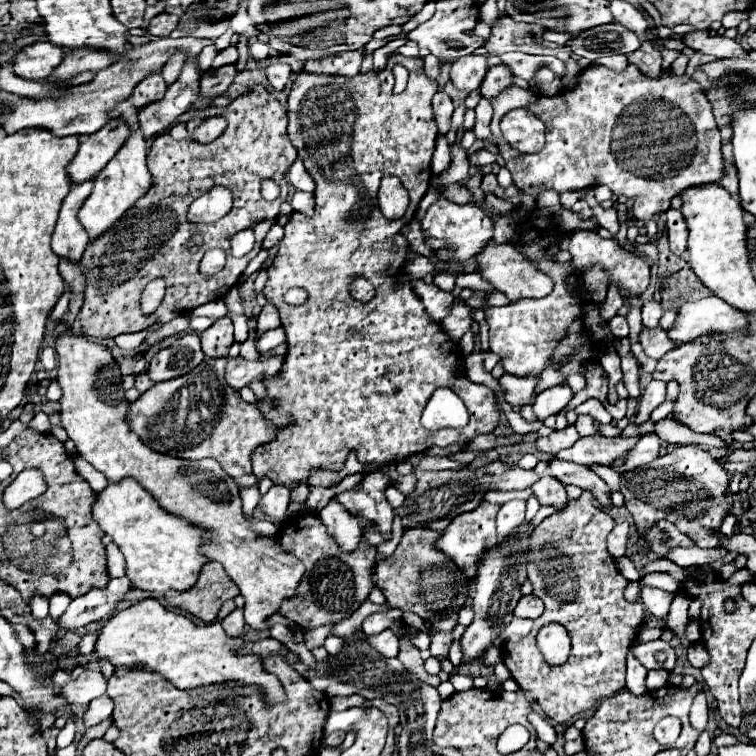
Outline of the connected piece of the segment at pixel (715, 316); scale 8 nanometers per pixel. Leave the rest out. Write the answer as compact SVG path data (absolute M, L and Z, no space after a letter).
M707 296L699 302L685 302L677 310L677 324L667 336L673 340L673 346L683 346L689 340L705 334L707 330L731 334L737 330L747 330L747 314L735 310L717 296Z

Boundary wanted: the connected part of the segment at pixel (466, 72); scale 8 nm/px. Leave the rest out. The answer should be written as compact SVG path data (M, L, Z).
M469 54L453 62L449 76L455 88L471 92L471 90L479 90L485 74L487 74L487 56Z

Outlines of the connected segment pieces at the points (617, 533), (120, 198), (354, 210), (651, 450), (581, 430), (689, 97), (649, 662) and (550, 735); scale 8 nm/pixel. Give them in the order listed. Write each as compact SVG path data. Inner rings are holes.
M628 523L617 524L607 537L607 550L615 560L625 555L629 538L628 527Z
M125 100L109 112L109 120L125 122L131 128L131 134L125 140L125 144L119 148L119 152L113 156L113 160L95 176L93 190L79 210L79 220L85 226L85 230L89 232L91 240L95 240L105 230L109 230L151 188L151 174L149 174L147 162L145 162L147 144L145 144L145 136L137 128L137 108L129 100Z
M393 56L389 58L387 62L387 68L383 72L369 72L369 74L357 74L353 78L345 78L345 76L319 76L319 74L307 74L307 72L299 72L297 74L297 80L289 92L289 106L287 106L287 114L289 114L289 140L293 142L293 146L297 148L299 152L299 158L303 160L307 172L313 176L317 188L315 188L315 214L309 216L309 218L303 218L303 216L297 216L293 214L289 218L289 222L285 224L285 238L281 240L279 244L279 252L271 264L271 268L267 270L269 274L269 280L263 288L263 296L275 304L275 308L279 310L281 314L281 326L287 334L287 354L285 354L285 362L279 370L277 376L273 378L267 378L263 380L265 388L267 388L267 396L263 400L257 400L257 408L261 410L263 418L267 418L269 422L273 422L273 426L277 428L277 436L273 438L273 442L265 444L265 446L259 446L255 452L253 452L253 472L255 476L261 480L261 478L271 478L273 484L279 484L279 486L285 486L289 490L293 490L297 484L307 484L309 480L309 474L317 468L323 468L323 470L341 470L347 456L351 452L357 454L357 460L361 464L393 464L393 462L403 462L403 458L409 458L413 454L421 454L433 446L449 446L453 442L459 442L459 440L473 440L477 434L491 434L497 426L499 426L499 408L497 408L497 402L495 402L495 396L493 396L493 390L483 386L483 384L475 384L467 378L467 374L461 370L461 352L459 352L459 344L457 342L449 342L449 338L445 338L445 330L441 328L439 322L433 322L433 318L429 318L425 306L421 304L421 300L413 294L411 286L407 282L403 284L397 284L397 280L401 278L401 268L405 268L405 256L409 252L409 244L403 236L403 226L409 224L413 220L413 214L421 202L421 198L425 195L425 192L429 190L429 182L431 182L431 170L429 170L429 162L431 162L431 156L433 156L433 150L435 150L435 140L437 140L437 124L433 120L433 110L431 110L431 98L433 94L437 92L437 82L427 78L425 76L425 70L423 70L423 60L419 58L405 58L405 56ZM395 64L403 64L407 70L409 70L409 82L407 82L407 88L401 96L393 96L393 66ZM383 174L395 174L401 178L401 182L405 184L405 188L408 191L410 202L407 212L403 214L403 218L397 218L397 220L389 220L381 214L379 210L379 204L377 204L377 190L379 190L379 182L381 182L381 176ZM357 276L363 276L367 278L369 282L373 282L375 290L377 290L377 296L373 302L369 304L363 304L363 302L355 302L351 296L349 296L349 282L353 282L353 278ZM289 288L303 288L307 292L307 300L301 304L301 306L289 306L283 302L283 294L289 290ZM437 388L449 388L453 390L467 406L469 410L469 424L465 428L443 428L443 430L437 430L437 432L431 432L431 430L425 430L421 426L421 414L423 414L423 408L427 406L427 400L431 398L431 394L437 390Z
M649 432L639 438L639 442L633 446L633 450L629 450L629 454L625 454L621 474L633 468L639 468L643 464L649 464L657 456L659 456L659 436L655 432Z
M579 415L575 426L580 437L597 434L597 430L593 426L593 419L589 415Z
M629 64L623 72L617 72L617 74L615 74L613 70L609 70L609 68L605 68L605 66L589 66L587 70L583 70L583 74L579 74L577 86L571 88L571 90L561 90L561 92L555 94L555 96L535 96L531 90L523 90L523 88L517 88L517 86L509 86L507 90L501 92L501 96L495 96L495 98L491 100L491 104L493 104L493 110L495 110L493 120L491 120L491 134L493 134L493 136L501 136L501 128L499 128L501 118L503 118L505 112L515 110L515 108L527 108L527 110L531 110L541 122L545 122L547 142L545 142L545 148L543 148L541 152L537 152L537 154L521 154L521 152L517 152L517 150L513 150L503 138L499 138L499 152L501 152L503 160L505 160L507 170L509 170L511 176L513 176L513 186L517 186L521 192L533 196L535 200L537 200L537 196L539 196L541 190L551 190L551 188L553 188L557 194L563 194L563 192L567 192L567 190L583 190L583 188L593 188L593 186L601 186L601 184L603 184L603 186L607 186L613 194L625 194L627 198L633 198L633 200L635 200L635 216L637 216L639 220L643 220L643 222L649 222L651 218L655 218L655 216L667 212L671 200L673 200L677 194L681 194L681 190L687 190L689 186L703 186L703 184L709 184L709 182L717 182L717 180L721 178L721 174L723 174L723 162L725 162L725 160L723 160L723 154L721 154L721 138L719 138L719 128L717 128L715 118L713 118L713 112L711 112L711 104L709 104L709 100L705 98L705 94L701 92L699 84L697 84L695 80L687 78L687 76L677 78L673 72L667 72L667 74L663 72L661 78L651 80L651 78L643 76L643 74L637 70L637 66L633 66L633 64ZM663 108L669 108L669 110L667 110L667 112L669 112L669 118L663 116Z
M653 640L653 642L641 642L633 648L635 658L647 668L647 670L667 670L671 672L675 666L675 650L669 642Z
M529 712L527 718L529 718L529 722L535 726L537 736L539 736L541 740L545 740L545 743L549 744L549 746L553 746L555 740L557 740L557 732L555 732L555 728L553 728L545 718L541 718L541 716L535 714L535 712Z

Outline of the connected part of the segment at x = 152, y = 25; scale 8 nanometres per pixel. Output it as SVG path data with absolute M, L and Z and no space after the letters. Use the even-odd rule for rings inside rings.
M159 14L149 22L147 32L151 36L169 36L177 28L177 24L179 24L179 16L175 16L175 14Z

